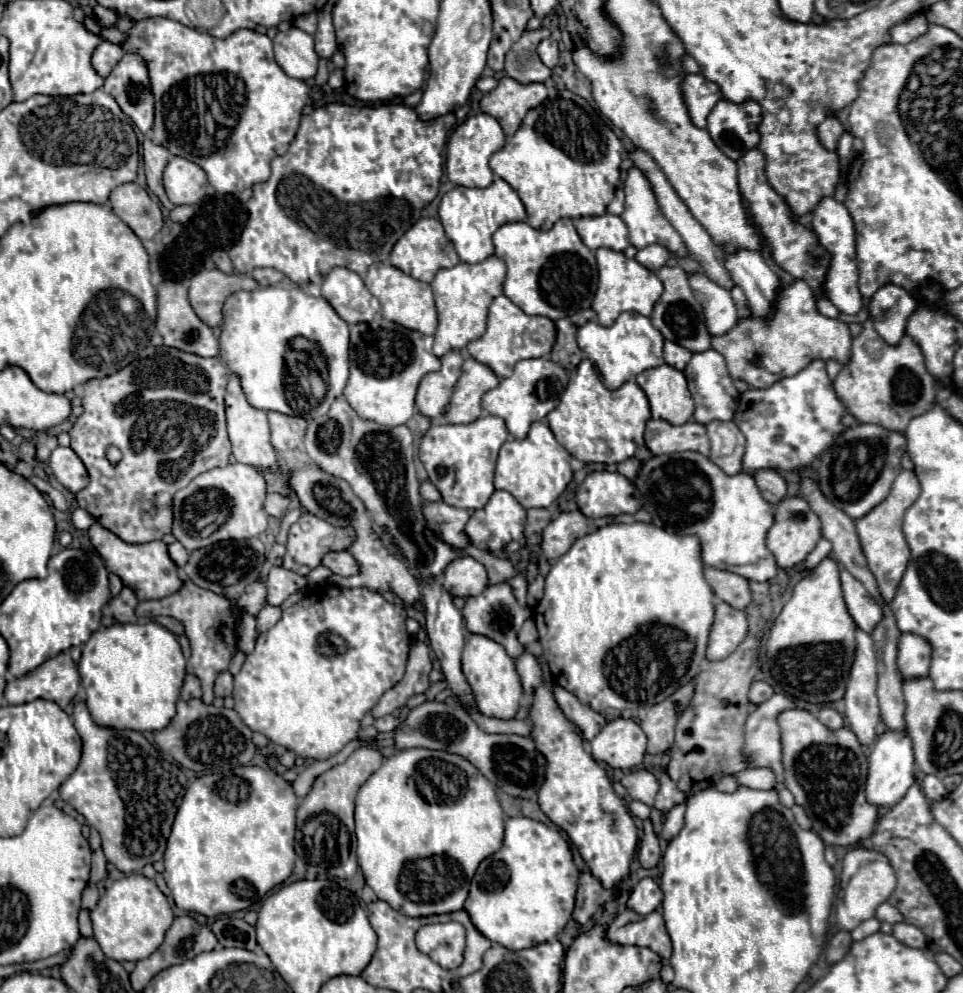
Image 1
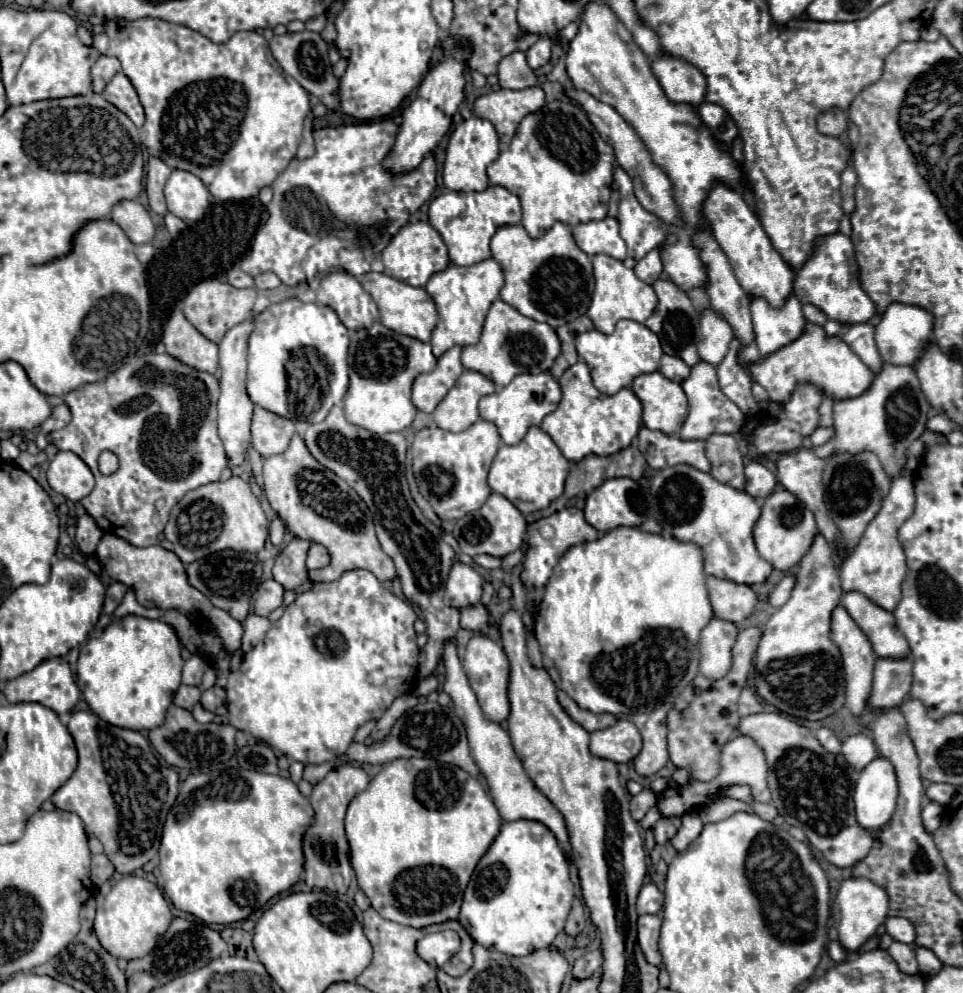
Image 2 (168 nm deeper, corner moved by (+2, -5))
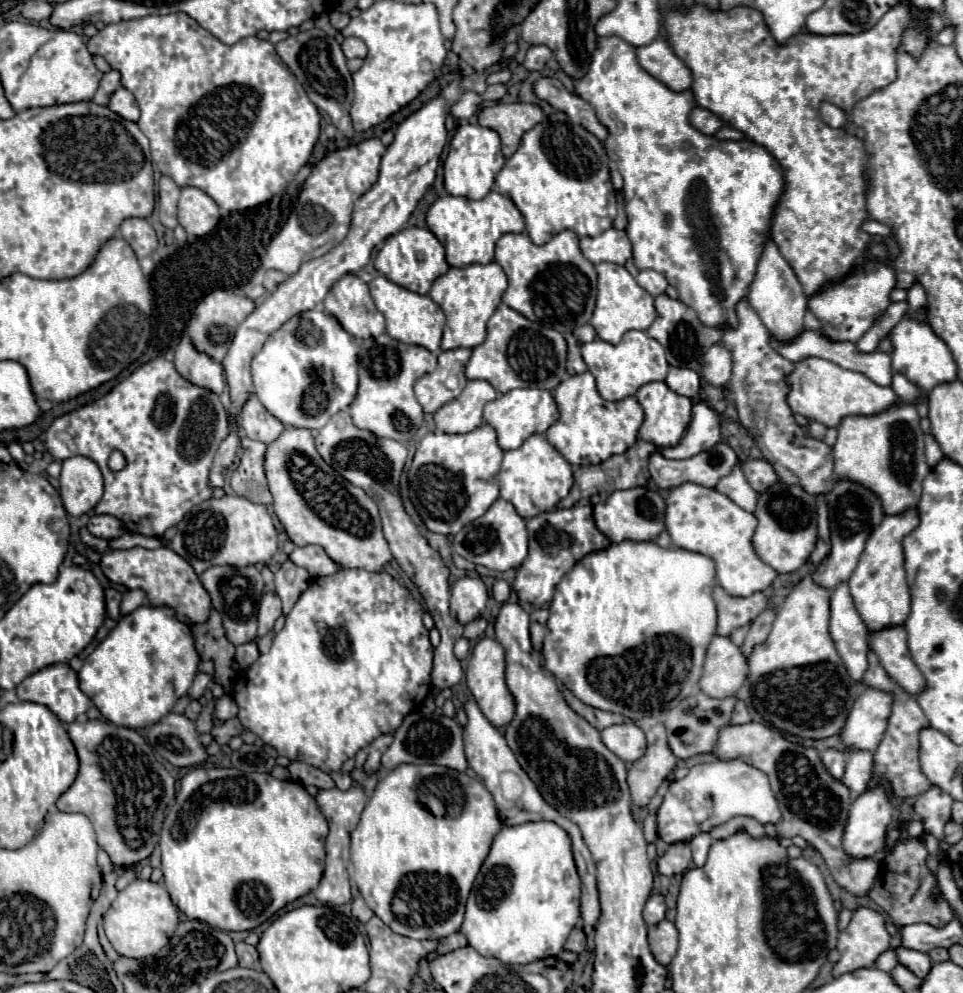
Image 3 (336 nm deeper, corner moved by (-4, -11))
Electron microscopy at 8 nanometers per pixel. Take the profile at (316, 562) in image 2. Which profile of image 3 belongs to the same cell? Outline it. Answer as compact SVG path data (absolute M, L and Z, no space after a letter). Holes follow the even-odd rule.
M306 545L306 547L296 547L290 553L290 559L304 567L312 577L324 577L324 575L332 575L338 571L338 563L334 563L326 551L318 545Z

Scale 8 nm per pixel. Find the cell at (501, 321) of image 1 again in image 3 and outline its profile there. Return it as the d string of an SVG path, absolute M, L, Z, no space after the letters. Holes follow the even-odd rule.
M500 305L488 321L488 337L472 349L466 365L468 379L484 379L496 391L506 393L516 387L538 387L554 391L566 377L566 341L564 337L540 323L528 321L508 305Z

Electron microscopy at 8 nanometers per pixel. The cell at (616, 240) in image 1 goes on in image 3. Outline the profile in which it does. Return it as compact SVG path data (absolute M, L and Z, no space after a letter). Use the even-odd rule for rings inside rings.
M614 227L598 237L582 237L580 251L594 265L602 261L624 265L632 257L632 245L626 231L618 231Z

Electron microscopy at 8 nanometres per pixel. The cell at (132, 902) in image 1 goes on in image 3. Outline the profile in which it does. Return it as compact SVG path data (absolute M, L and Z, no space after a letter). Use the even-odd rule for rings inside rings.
M136 879L118 893L114 903L106 911L104 931L108 941L120 955L144 959L158 953L170 941L170 935L174 935L178 921L178 907L172 903L164 885Z

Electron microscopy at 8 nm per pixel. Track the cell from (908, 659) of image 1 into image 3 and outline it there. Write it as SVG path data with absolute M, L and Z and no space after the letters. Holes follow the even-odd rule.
M864 689L854 701L854 707L842 729L842 743L846 749L874 751L882 741L892 709L890 693L878 689Z

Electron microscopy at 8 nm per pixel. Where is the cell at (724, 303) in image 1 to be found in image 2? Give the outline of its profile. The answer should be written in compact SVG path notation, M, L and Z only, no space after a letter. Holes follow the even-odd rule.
M706 307L700 313L700 329L702 337L698 341L698 355L702 361L718 365L728 351L728 343L732 341L734 331L724 315L714 311L712 307Z

